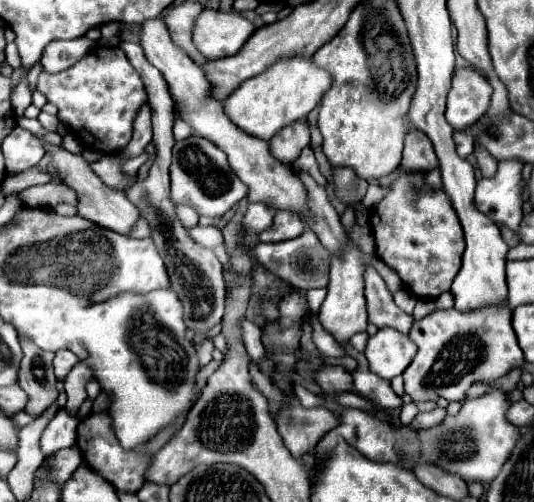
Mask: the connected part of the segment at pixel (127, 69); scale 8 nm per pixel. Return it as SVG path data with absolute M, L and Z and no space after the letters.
M96 47L70 69L38 77L38 91L58 107L58 117L78 135L90 133L102 153L122 149L132 137L138 107L148 103L146 87L120 47Z

